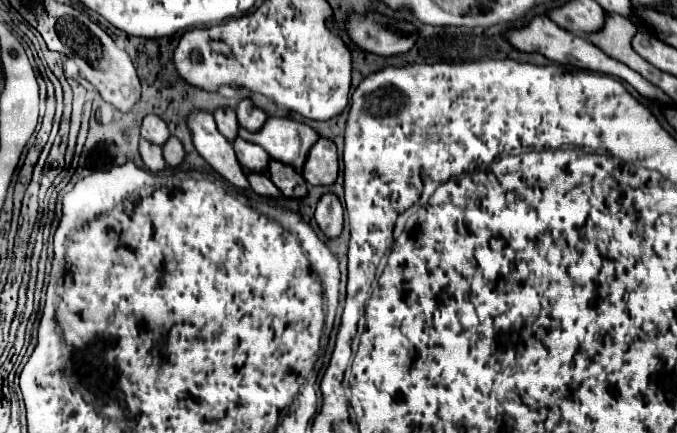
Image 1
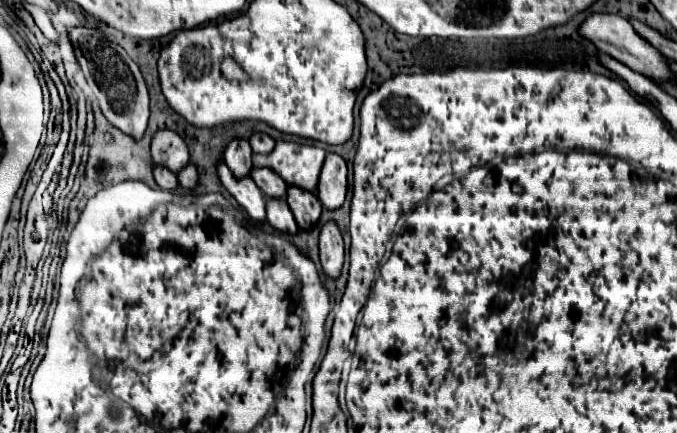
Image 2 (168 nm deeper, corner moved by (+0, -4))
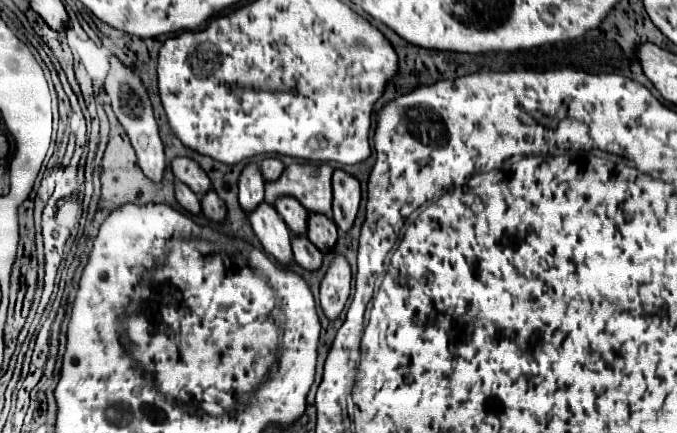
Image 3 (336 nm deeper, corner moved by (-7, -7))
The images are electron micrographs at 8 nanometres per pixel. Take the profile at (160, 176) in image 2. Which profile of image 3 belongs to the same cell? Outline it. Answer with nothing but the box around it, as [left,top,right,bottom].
[175,182,201,214]

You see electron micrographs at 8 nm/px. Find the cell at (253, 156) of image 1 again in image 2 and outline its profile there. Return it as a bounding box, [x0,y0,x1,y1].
[252,169,288,199]

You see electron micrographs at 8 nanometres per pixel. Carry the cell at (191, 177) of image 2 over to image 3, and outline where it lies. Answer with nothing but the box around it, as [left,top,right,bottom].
[201,190,225,222]

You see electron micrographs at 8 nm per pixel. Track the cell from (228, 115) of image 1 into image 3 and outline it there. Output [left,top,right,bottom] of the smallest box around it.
[239,162,263,214]

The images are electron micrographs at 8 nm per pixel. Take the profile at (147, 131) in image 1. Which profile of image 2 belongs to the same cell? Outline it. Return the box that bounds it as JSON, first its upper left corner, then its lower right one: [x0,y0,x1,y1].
[152,131,190,173]

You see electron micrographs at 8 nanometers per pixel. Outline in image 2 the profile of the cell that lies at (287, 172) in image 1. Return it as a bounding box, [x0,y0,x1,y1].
[286,187,322,231]

